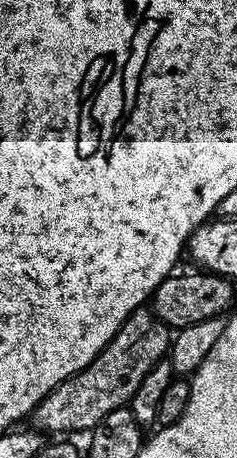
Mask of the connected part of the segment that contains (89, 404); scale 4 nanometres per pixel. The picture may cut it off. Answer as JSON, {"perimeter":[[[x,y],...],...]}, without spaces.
{"perimeter":[[[141,307],[113,334],[110,342],[100,350],[77,374],[58,384],[45,399],[35,407],[33,413],[34,427],[44,434],[71,434],[96,428],[105,414],[130,405],[141,378],[153,370],[158,360],[168,355],[173,336],[167,325],[161,323],[154,312]]]}

